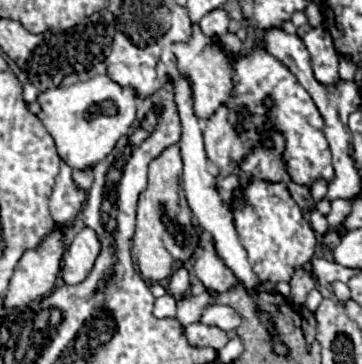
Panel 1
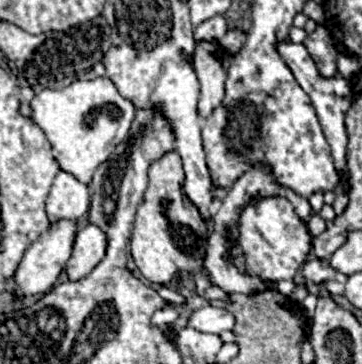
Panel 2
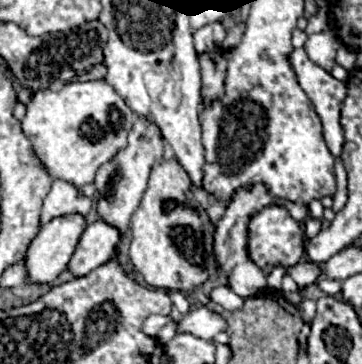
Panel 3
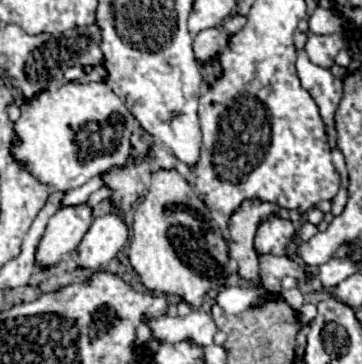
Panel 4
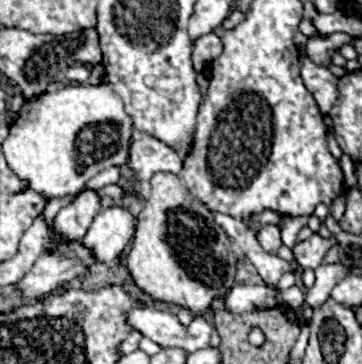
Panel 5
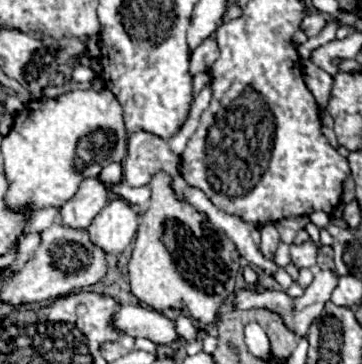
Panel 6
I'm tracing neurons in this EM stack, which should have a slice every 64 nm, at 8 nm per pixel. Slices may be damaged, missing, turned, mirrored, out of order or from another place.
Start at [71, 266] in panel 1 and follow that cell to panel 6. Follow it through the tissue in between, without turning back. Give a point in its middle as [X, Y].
[115, 227]

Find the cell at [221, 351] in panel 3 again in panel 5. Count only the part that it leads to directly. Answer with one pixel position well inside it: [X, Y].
[206, 362]

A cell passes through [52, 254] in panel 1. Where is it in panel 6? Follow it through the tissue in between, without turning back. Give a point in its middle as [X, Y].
[78, 214]

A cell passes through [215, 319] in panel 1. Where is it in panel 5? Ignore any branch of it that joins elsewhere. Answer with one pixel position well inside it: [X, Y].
[166, 330]

